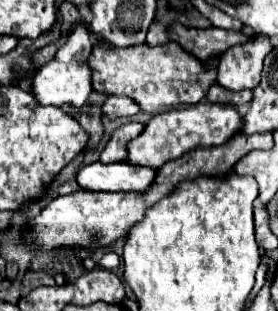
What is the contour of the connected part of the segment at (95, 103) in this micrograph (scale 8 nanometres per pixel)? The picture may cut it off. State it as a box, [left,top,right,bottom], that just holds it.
[76,92,108,148]

